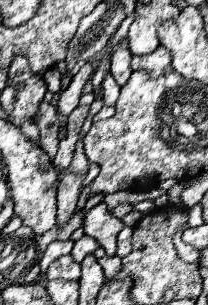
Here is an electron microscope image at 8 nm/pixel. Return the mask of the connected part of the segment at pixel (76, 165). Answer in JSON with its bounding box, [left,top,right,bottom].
[57,136,89,228]

